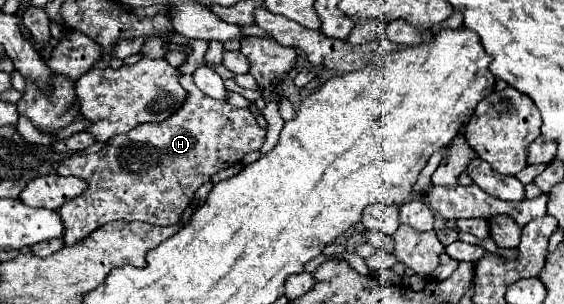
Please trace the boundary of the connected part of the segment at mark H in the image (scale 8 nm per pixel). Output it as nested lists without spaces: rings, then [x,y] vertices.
[[[181,76],[181,86],[189,90],[189,98],[185,106],[179,108],[173,116],[169,116],[165,122],[141,124],[129,134],[119,134],[117,138],[109,140],[109,144],[97,154],[71,156],[57,166],[59,174],[73,174],[89,182],[89,188],[85,194],[81,194],[81,198],[73,198],[59,210],[61,218],[65,220],[65,246],[79,244],[91,232],[113,220],[141,220],[161,226],[177,224],[183,212],[193,202],[193,194],[201,184],[205,184],[215,172],[237,164],[247,152],[259,150],[263,146],[265,130],[257,124],[257,118],[251,114],[251,110],[241,110],[223,100],[213,100],[205,96],[193,84],[193,76]]]

